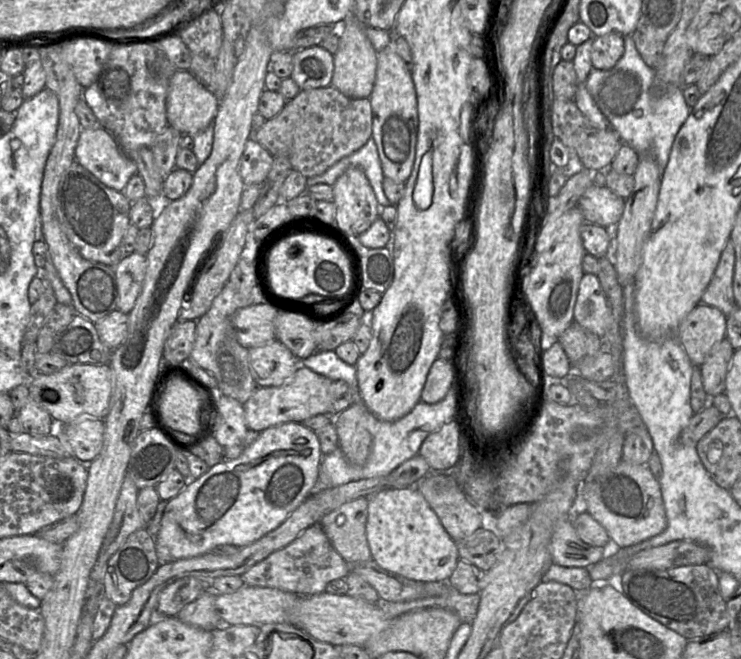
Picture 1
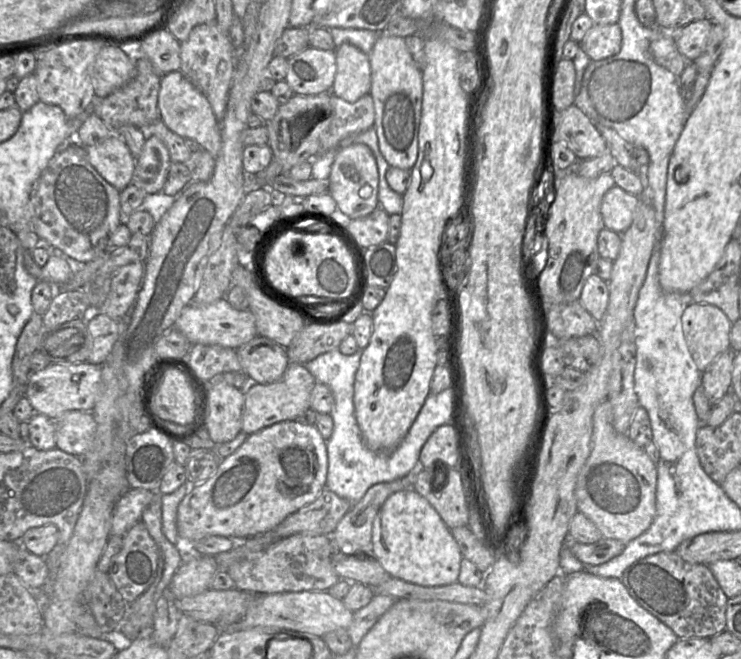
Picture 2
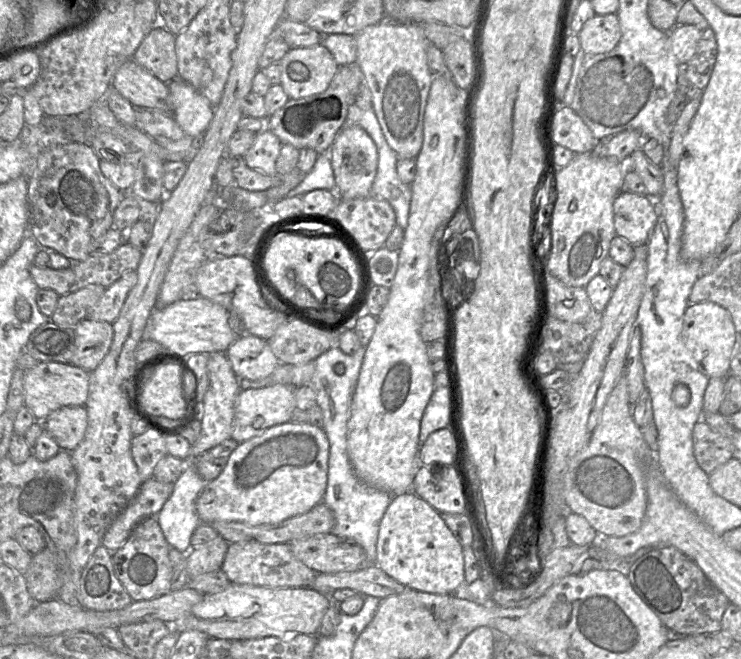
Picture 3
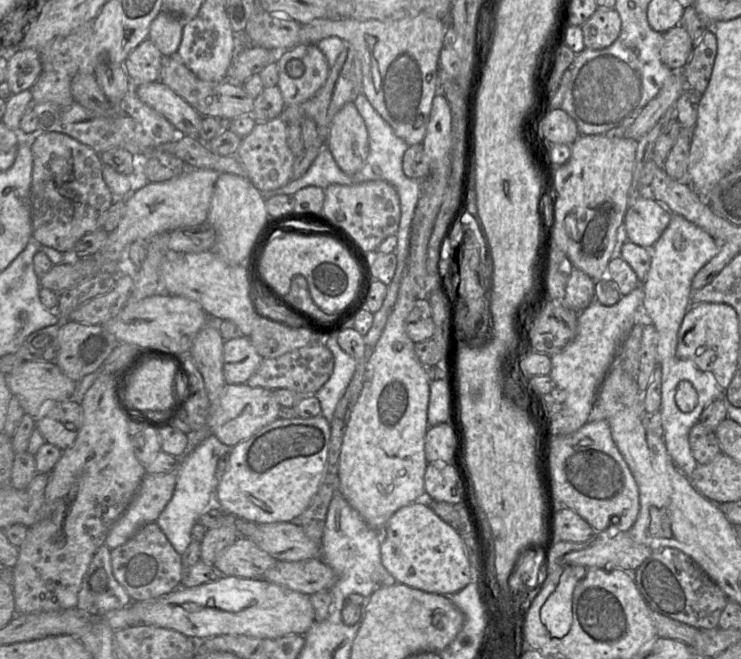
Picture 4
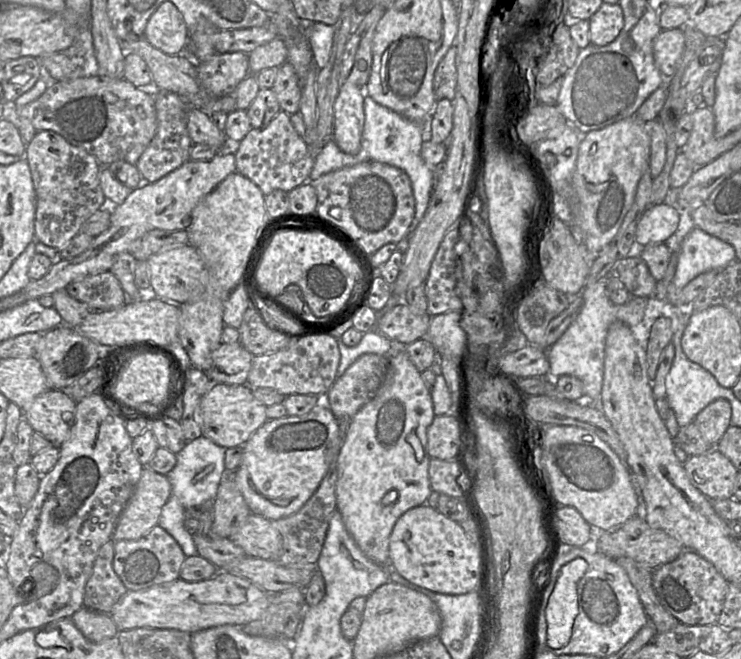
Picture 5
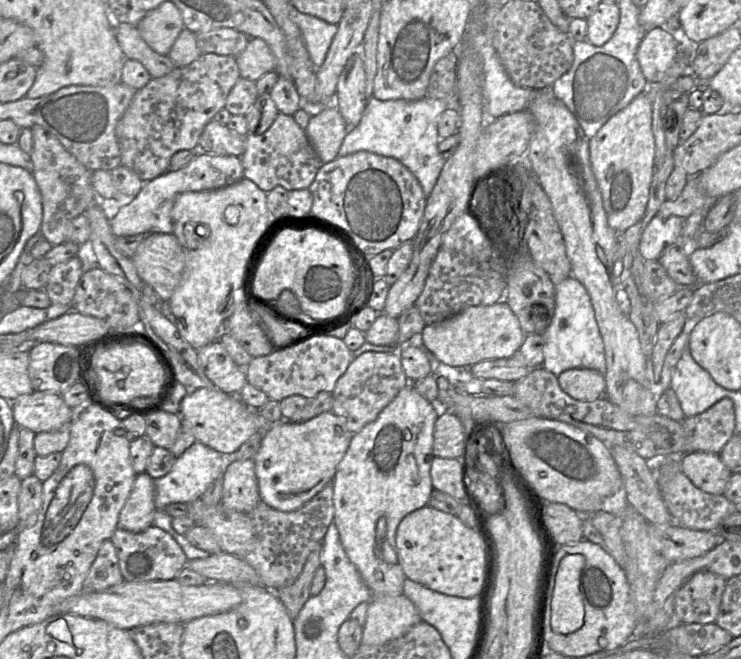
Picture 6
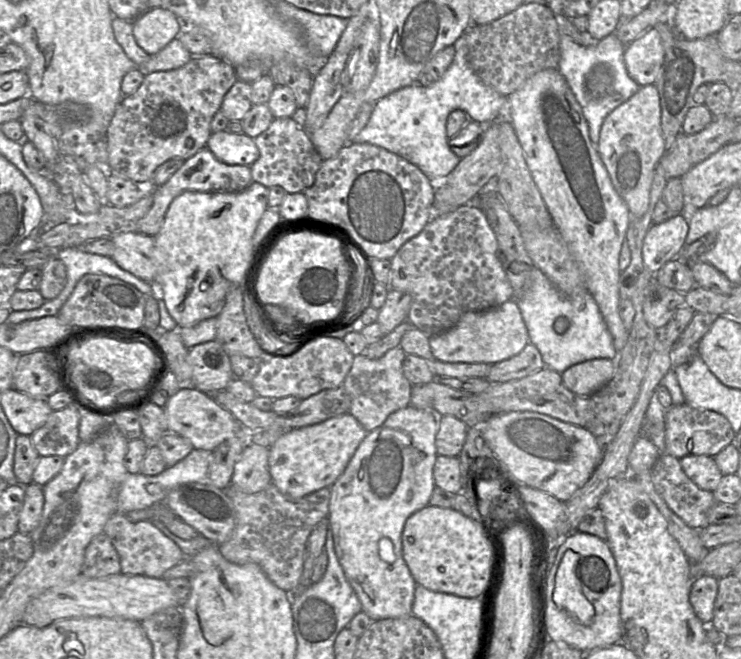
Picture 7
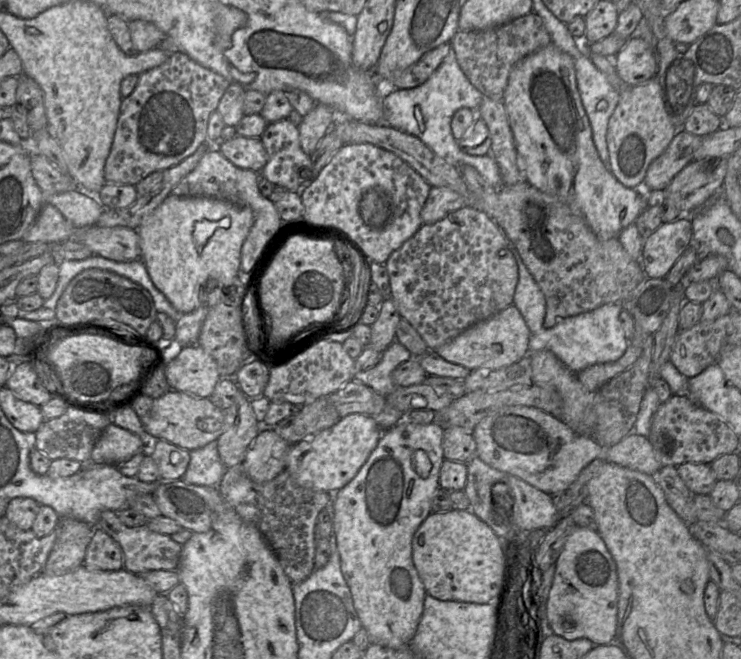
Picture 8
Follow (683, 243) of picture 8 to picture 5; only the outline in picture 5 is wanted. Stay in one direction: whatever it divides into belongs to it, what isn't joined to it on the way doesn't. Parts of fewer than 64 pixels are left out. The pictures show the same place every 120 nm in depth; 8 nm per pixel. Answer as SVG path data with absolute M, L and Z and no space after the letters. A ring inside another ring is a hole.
M667 202L649 206L641 216L635 241L637 245L665 243L677 230L680 223L680 212Z

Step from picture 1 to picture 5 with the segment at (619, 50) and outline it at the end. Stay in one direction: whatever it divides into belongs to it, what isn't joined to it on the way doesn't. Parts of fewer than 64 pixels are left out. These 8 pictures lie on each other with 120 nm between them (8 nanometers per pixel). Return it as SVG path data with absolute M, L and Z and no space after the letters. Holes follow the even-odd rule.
M602 3L589 19L590 44L605 46L616 39L624 26L624 16L619 3Z

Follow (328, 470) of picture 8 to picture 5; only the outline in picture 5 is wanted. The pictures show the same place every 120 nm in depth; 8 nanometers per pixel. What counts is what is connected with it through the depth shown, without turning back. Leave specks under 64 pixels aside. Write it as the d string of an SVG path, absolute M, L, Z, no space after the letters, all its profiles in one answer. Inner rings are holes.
M321 403L305 415L267 420L243 447L235 482L252 514L276 521L297 513L318 489L342 445L339 420Z

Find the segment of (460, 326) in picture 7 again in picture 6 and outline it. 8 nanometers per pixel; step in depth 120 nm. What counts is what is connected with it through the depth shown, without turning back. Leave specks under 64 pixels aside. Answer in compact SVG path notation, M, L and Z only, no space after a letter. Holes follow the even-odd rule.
M501 300L491 305L469 306L441 322L425 325L419 336L419 344L430 350L445 369L463 370L484 360L513 356L525 336L518 318Z

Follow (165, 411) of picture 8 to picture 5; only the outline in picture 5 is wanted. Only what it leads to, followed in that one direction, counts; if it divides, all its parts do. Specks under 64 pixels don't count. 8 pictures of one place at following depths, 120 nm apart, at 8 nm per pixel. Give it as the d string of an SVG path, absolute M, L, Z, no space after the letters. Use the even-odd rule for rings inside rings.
M213 383L199 404L199 425L202 436L225 449L242 446L264 423L267 407L257 400L248 385Z

